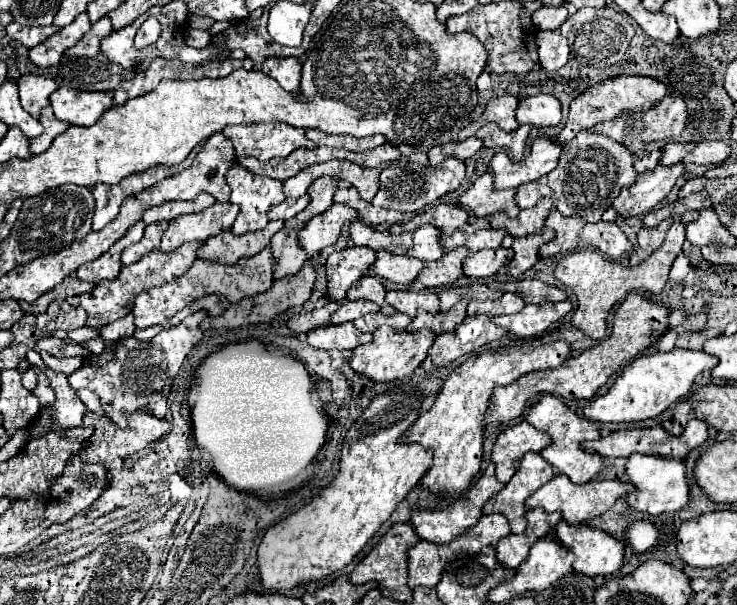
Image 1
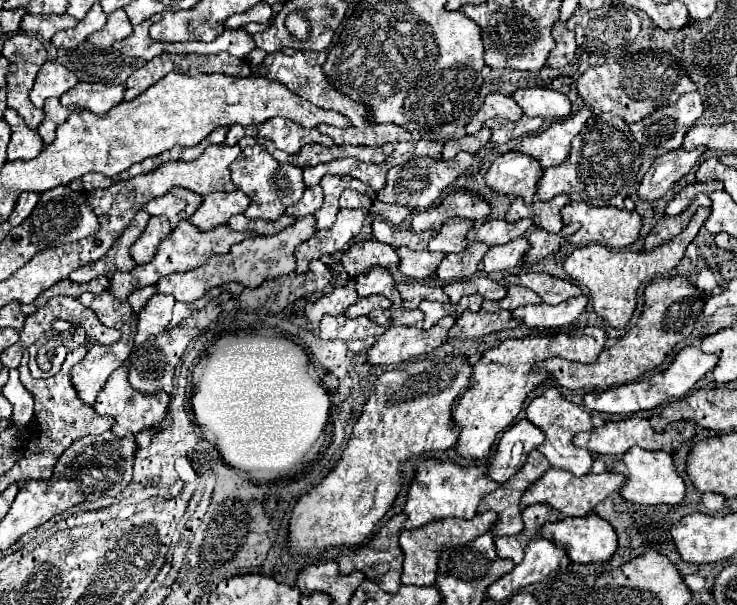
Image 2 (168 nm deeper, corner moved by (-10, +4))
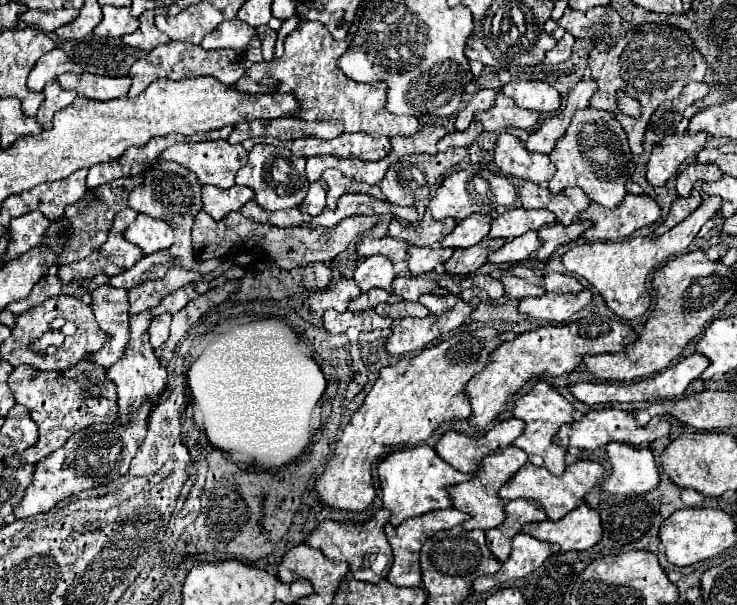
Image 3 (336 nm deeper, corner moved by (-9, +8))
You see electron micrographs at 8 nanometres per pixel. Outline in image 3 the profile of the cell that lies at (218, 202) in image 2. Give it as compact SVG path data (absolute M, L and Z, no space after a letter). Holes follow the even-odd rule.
M203 185L203 211L209 213L215 221L225 217L231 211L239 211L247 201L253 199L253 191L249 187L235 185L231 189L219 189L211 185Z

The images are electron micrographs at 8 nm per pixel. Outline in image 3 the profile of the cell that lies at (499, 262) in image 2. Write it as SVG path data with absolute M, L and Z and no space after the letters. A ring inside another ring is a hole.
M535 231L531 233L525 233L525 235L519 235L515 237L513 241L507 241L501 249L497 249L495 253L489 253L487 261L489 263L519 263L519 261L525 261L529 259L529 255L539 247L539 237Z

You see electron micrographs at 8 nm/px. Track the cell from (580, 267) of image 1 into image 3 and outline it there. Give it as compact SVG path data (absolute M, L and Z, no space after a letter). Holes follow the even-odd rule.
M707 197L699 209L695 209L687 219L683 219L679 225L669 229L665 235L651 239L651 237L635 237L621 243L581 243L573 249L569 249L563 255L563 265L567 271L583 277L589 281L591 287L599 291L607 307L621 319L629 321L635 317L641 317L647 307L651 305L651 297L647 295L647 277L659 269L667 259L681 255L689 243L699 233L701 225L711 219L721 207L719 197Z

